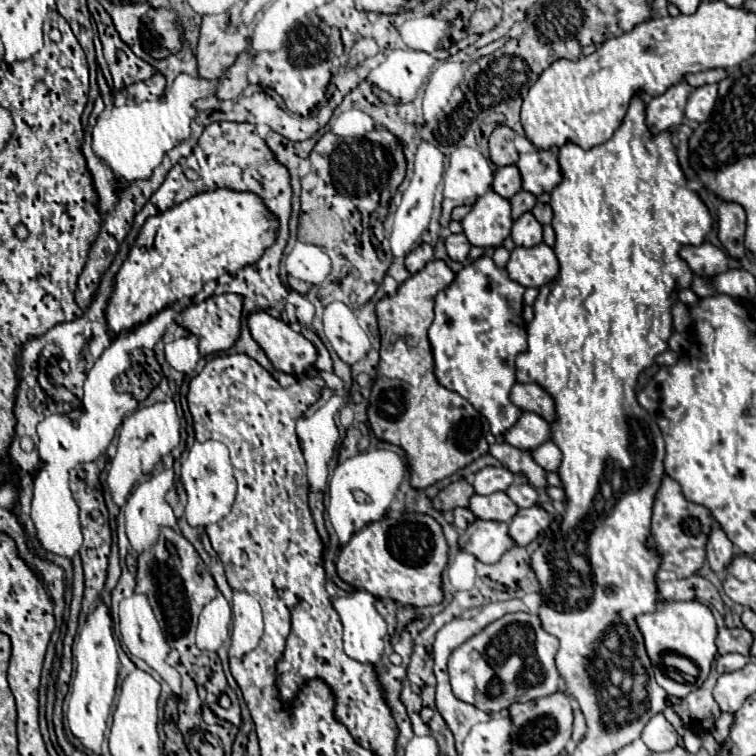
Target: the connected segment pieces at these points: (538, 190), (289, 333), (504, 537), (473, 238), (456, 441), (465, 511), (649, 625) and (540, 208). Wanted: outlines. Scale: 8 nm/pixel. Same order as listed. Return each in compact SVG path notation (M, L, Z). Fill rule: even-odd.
M535 150L521 154L517 168L523 176L523 190L539 196L551 192L563 178L557 156L551 150Z
M267 312L251 314L249 330L279 372L303 376L317 360L317 348L305 336L293 332L289 324Z
M475 520L467 532L459 538L459 546L471 554L475 554L481 562L493 564L497 562L509 548L515 546L509 536L507 522L489 522Z
M485 192L473 210L461 220L463 232L473 246L497 248L511 234L511 204L497 192Z
M431 260L423 270L407 278L395 296L385 296L377 302L381 360L367 414L371 430L379 440L397 444L407 452L413 488L427 488L489 450L485 440L487 420L457 392L441 386L433 372L427 328L433 322L433 300L437 292L449 286L453 278L453 270L443 260Z
M455 508L453 512L455 512L455 522L453 524L457 528L467 528L475 520L475 516L473 516L473 512L469 508Z
M689 600L689 602L665 602L663 606L659 606L659 610L651 612L651 614L641 614L641 618L637 618L637 626L645 638L645 650L647 650L647 656L653 664L653 672L655 672L655 678L661 680L659 676L663 676L661 672L661 654L665 652L675 652L675 654L681 654L689 660L693 660L699 668L699 676L695 678L693 684L689 682L681 682L681 684L671 684L671 686L663 686L665 692L669 696L687 696L691 690L695 690L697 686L703 684L703 680L707 678L709 674L709 668L711 668L711 662L715 658L715 652L717 652L717 646L715 646L715 636L717 636L717 624L715 624L715 618L711 614L711 610L697 602L697 600Z
M537 202L535 208L533 208L531 212L533 212L533 216L537 218L537 222L541 222L541 224L551 224L551 216L553 216L553 212L551 212L551 206L549 206L549 204Z

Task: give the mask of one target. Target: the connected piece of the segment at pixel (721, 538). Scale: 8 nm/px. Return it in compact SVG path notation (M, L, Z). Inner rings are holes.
M713 524L709 542L707 542L707 562L711 564L711 570L715 574L723 574L723 570L733 560L733 544L725 536L719 524Z

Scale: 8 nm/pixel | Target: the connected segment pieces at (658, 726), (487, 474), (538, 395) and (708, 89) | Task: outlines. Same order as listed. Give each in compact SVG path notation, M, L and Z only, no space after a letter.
M655 714L647 722L647 726L645 726L643 734L641 734L641 740L649 746L649 750L665 752L665 750L671 750L671 748L677 746L679 736L677 736L675 728L665 720L663 714Z
M487 466L475 474L473 488L477 494L493 494L499 490L507 490L515 480L513 472L505 466Z
M517 382L511 388L511 402L515 406L519 406L521 410L539 414L549 424L555 420L555 402L553 402L551 394L545 388L537 386L537 384L521 384L521 382Z
M717 84L695 88L687 100L685 116L697 122L705 122L715 106L715 100L717 100Z

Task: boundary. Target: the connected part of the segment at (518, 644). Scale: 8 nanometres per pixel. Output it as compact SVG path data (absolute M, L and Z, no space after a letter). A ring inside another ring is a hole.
M515 612L499 618L479 634L461 644L449 658L453 694L485 712L499 712L517 700L549 696L559 690L555 666L559 642L543 630L541 620L529 612Z

